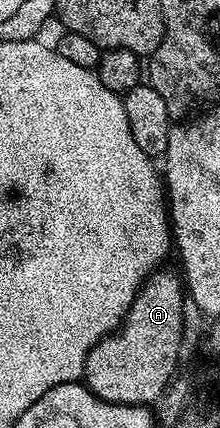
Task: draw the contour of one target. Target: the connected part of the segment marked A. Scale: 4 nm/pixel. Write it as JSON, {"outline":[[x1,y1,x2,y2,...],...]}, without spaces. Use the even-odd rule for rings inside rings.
{"outline":[[164,269,155,271,150,274,148,280,144,282,140,291,137,293,135,300,128,312,125,314,125,318,122,321,121,328,116,332,109,334,98,343,91,352,88,353,87,363,85,364,84,382,90,390,97,397,103,398,107,402,115,402,120,405,153,405,156,404,161,397,164,396,166,389,169,387,172,379,174,378,174,371,176,367,179,367,179,345,182,337,182,303,185,298,185,289,182,280,171,274,163,271]]}

